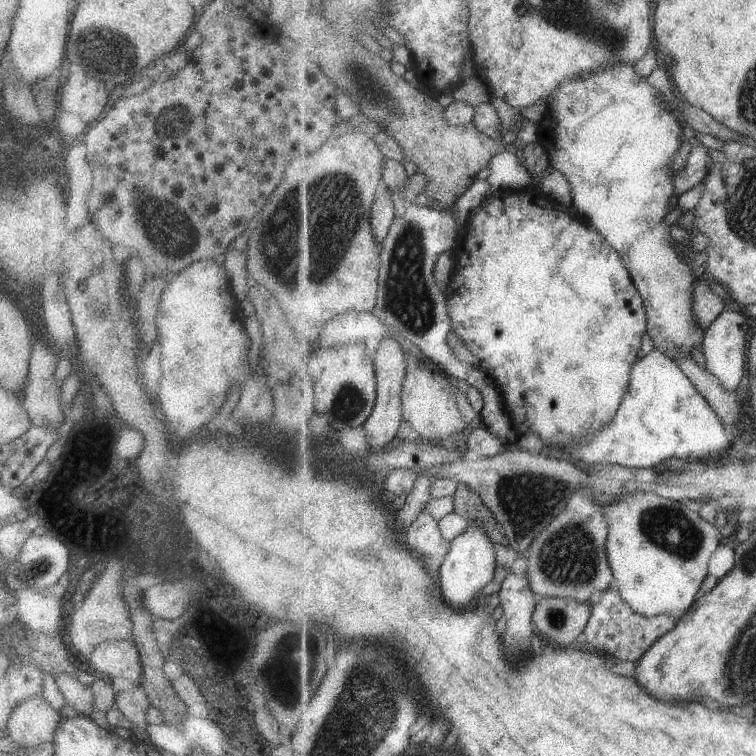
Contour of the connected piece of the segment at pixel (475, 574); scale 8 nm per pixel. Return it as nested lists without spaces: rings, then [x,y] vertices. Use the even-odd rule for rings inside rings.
[[[472,521],[471,528],[452,542],[451,552],[441,566],[439,579],[443,598],[454,611],[465,612],[472,608],[480,592],[494,580],[498,570],[494,545],[484,528]]]

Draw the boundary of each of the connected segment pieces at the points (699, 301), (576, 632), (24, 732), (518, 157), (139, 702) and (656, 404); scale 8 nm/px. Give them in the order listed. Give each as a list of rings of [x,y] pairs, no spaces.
[[[700,284],[695,292],[694,312],[702,328],[708,330],[710,326],[728,309],[726,300],[711,290],[709,284]]]
[[[541,598],[534,616],[538,640],[548,640],[564,649],[570,648],[580,634],[586,633],[594,616],[594,604],[572,598]]]
[[[43,694],[21,701],[7,721],[9,740],[27,749],[53,740],[61,716],[44,699]]]
[[[510,148],[504,153],[498,154],[489,165],[492,170],[487,182],[492,187],[499,189],[511,189],[512,192],[520,189],[528,189],[536,184],[531,178],[520,150]]]
[[[138,684],[137,688],[131,692],[118,693],[115,706],[130,721],[133,729],[132,737],[138,742],[150,742],[154,746],[149,740],[149,731],[147,730],[150,726],[150,722],[147,720],[147,712],[151,705],[142,686]]]
[[[655,348],[650,354],[641,360],[638,360],[637,364],[634,366],[631,373],[631,386],[628,388],[623,404],[620,406],[615,420],[612,423],[606,424],[603,428],[600,428],[599,431],[596,432],[596,436],[592,435],[591,439],[585,443],[580,443],[578,446],[566,446],[566,450],[576,458],[576,464],[580,464],[582,468],[588,468],[588,466],[594,467],[596,465],[603,465],[604,467],[609,465],[619,465],[627,468],[646,469],[662,465],[666,460],[676,459],[677,457],[680,459],[720,461],[721,457],[730,457],[733,452],[733,447],[735,446],[736,435],[728,433],[726,427],[727,425],[719,416],[719,413],[712,407],[711,402],[703,396],[703,393],[700,392],[698,386],[687,376],[687,373],[680,367],[680,364],[678,364],[675,359],[672,359],[666,352]]]

